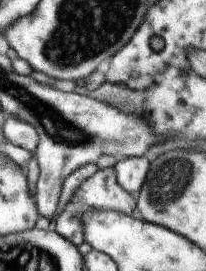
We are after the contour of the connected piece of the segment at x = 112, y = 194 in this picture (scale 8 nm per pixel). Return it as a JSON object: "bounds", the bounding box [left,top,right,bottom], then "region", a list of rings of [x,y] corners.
{"bounds":[82,167,137,215],"region":[[[108,167],[98,169],[82,183],[82,215],[88,209],[135,215],[137,200],[135,195],[120,187],[114,167]]]}

